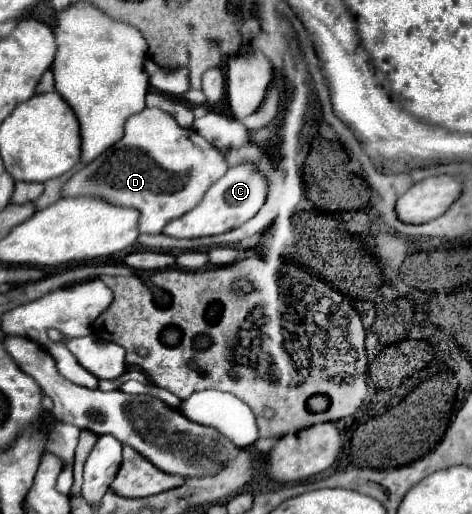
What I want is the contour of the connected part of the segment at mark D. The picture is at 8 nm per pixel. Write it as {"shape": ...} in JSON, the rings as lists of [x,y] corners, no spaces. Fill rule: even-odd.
{"shape":[[[145,108],[125,122],[125,136],[111,150],[103,152],[99,158],[95,158],[69,178],[69,182],[63,186],[63,196],[99,196],[117,206],[137,208],[141,212],[139,232],[159,234],[169,220],[189,212],[203,198],[209,186],[227,172],[227,168],[229,164],[225,156],[195,130],[181,128],[171,114],[159,108]]]}

